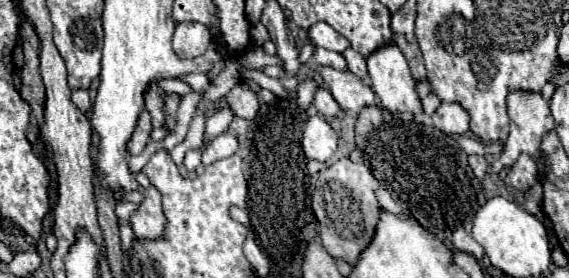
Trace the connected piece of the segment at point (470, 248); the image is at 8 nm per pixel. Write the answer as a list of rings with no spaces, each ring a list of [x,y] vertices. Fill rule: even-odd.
[[[459,227],[459,229],[451,235],[451,243],[453,243],[455,249],[465,251],[465,253],[477,257],[477,261],[481,261],[481,257],[483,257],[483,247],[481,247],[463,227]]]

